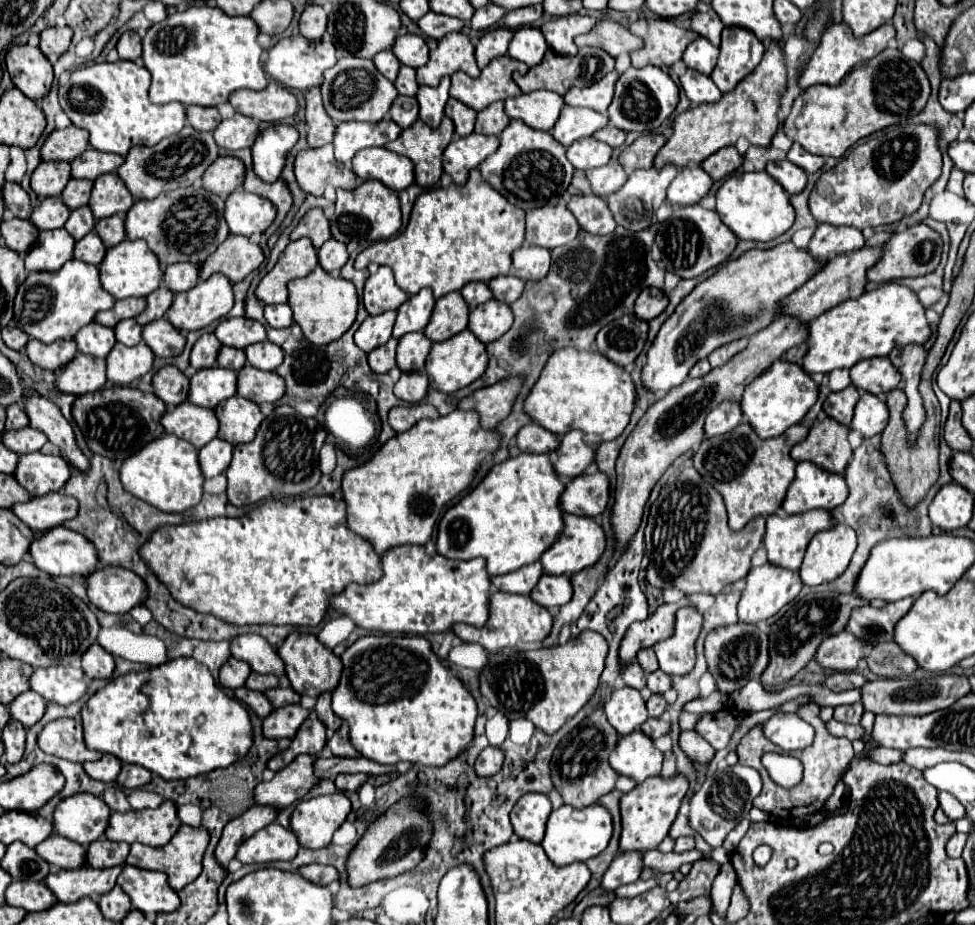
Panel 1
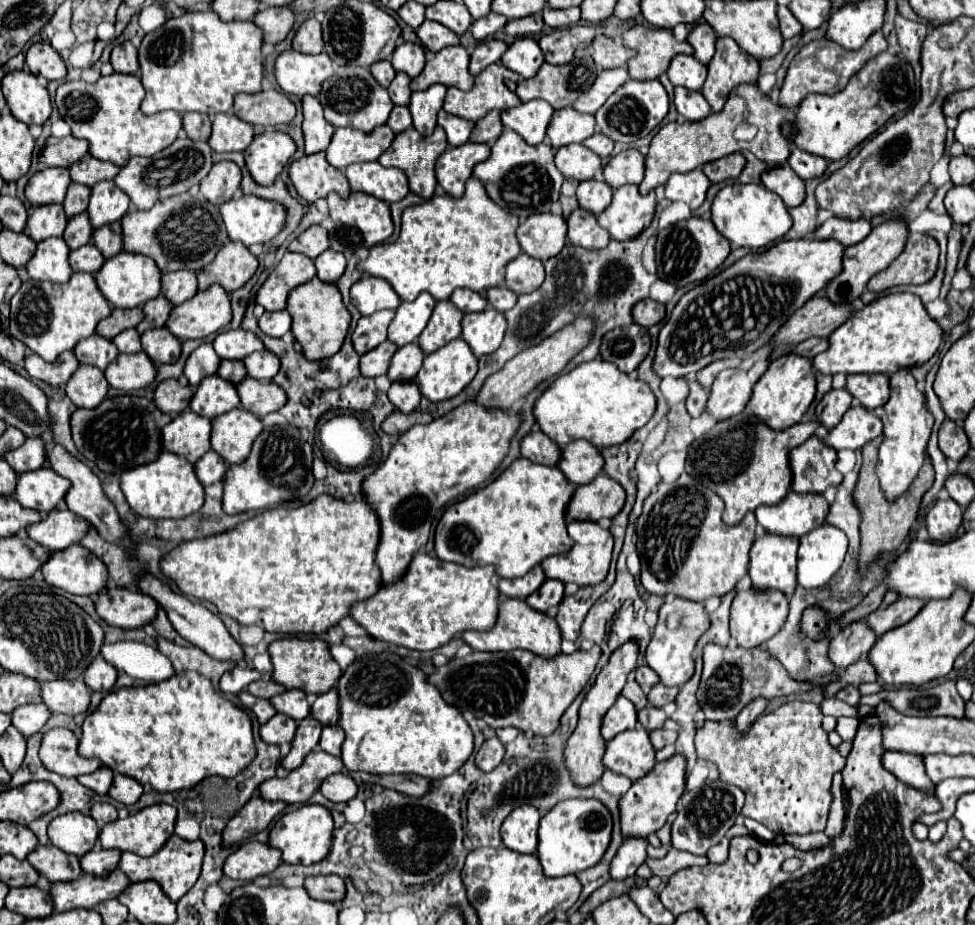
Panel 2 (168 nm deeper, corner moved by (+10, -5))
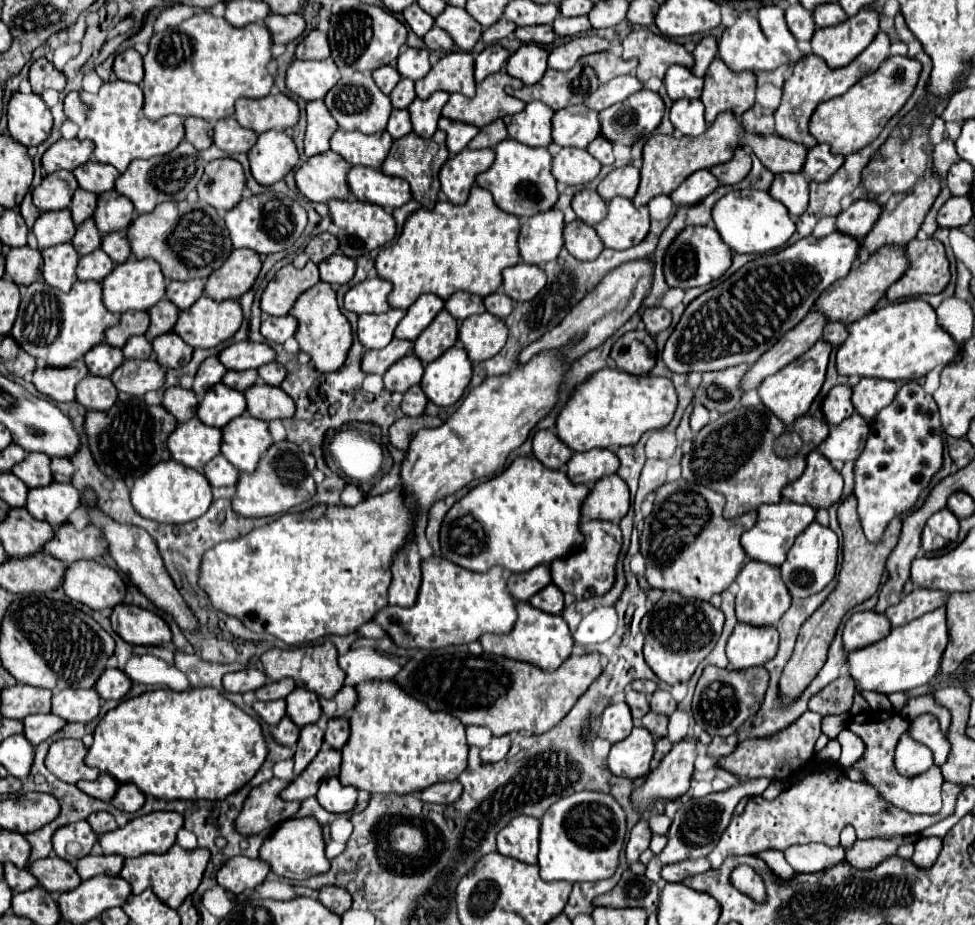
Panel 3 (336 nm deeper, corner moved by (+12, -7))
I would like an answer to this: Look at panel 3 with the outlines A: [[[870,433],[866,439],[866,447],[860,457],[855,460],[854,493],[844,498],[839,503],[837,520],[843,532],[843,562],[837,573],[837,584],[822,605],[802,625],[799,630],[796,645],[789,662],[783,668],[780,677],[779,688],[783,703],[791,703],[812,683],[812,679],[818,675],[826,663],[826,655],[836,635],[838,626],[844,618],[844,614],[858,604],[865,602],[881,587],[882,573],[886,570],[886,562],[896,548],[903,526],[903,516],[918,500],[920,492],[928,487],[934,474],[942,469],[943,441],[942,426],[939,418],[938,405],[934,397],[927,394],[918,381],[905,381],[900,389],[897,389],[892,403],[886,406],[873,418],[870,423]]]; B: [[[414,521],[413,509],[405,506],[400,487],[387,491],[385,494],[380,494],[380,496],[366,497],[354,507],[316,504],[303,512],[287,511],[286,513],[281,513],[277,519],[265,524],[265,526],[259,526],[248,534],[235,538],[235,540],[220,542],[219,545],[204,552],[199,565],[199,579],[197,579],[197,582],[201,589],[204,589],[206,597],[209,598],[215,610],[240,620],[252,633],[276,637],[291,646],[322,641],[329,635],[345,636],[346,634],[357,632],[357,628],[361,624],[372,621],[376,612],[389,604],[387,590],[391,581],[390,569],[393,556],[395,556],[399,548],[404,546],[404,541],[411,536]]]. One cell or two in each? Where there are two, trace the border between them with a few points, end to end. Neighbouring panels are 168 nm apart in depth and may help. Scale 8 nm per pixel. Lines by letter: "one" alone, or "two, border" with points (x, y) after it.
A: two, border (854, 492), (857, 514), (868, 539), (873, 541), (880, 537), (896, 515), (902, 516)
B: one

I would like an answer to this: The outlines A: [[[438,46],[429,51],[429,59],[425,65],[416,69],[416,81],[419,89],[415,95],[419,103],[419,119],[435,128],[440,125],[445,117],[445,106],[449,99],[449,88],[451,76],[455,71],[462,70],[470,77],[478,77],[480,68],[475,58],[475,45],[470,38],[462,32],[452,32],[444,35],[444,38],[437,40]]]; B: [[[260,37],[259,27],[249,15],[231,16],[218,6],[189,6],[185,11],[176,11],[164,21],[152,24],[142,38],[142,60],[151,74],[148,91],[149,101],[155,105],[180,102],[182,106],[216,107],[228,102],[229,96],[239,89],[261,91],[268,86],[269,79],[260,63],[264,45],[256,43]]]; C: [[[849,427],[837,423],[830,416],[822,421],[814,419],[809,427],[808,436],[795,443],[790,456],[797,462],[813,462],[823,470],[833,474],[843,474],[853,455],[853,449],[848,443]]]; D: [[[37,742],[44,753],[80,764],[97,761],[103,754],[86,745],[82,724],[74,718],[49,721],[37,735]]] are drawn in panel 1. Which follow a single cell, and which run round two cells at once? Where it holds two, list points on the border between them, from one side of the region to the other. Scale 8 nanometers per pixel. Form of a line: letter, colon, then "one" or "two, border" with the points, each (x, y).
A: two, border (450, 76), (445, 75), (435, 86), (427, 86), (425, 84), (419, 86)
B: one
C: one
D: one

